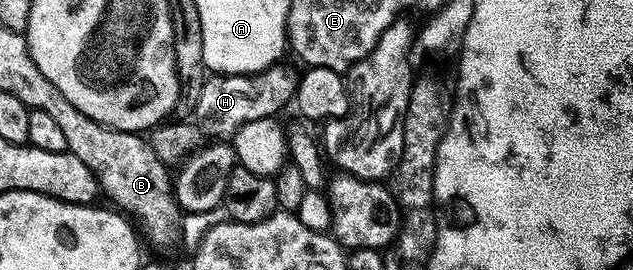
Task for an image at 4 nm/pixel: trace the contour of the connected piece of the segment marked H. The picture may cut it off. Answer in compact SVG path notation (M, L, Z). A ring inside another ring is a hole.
M283 65L271 66L265 72L255 74L212 74L202 85L201 95L195 104L193 121L204 136L211 139L225 139L247 122L257 118L276 116L279 109L294 98L297 84L296 74L287 71Z

